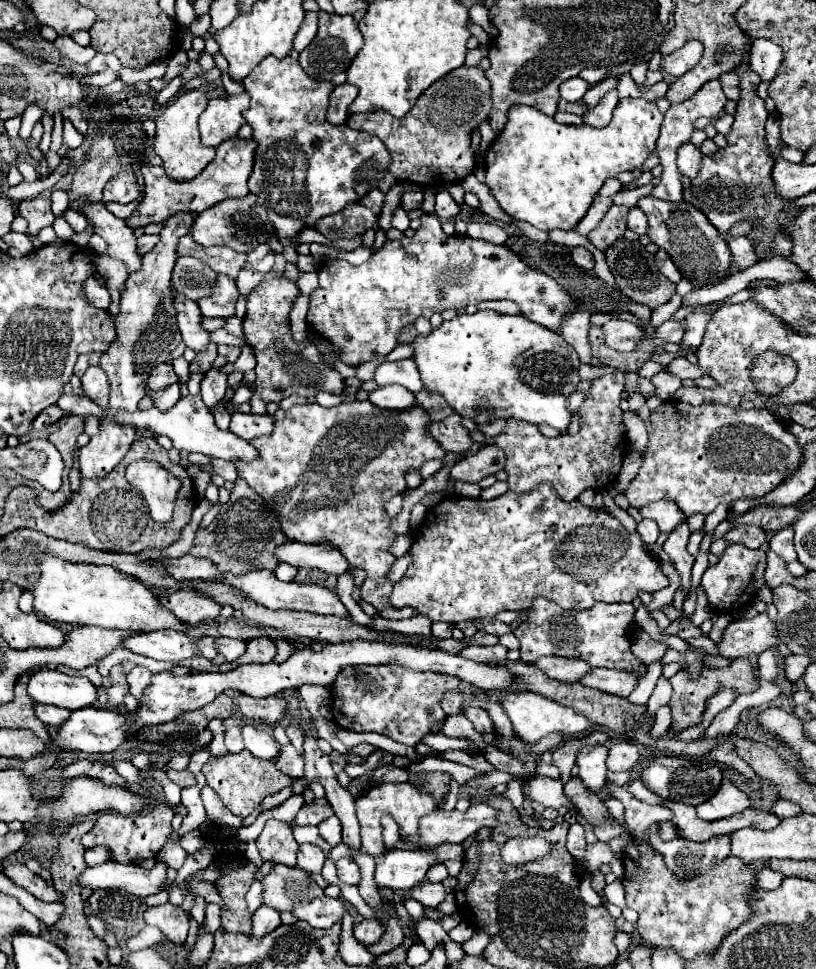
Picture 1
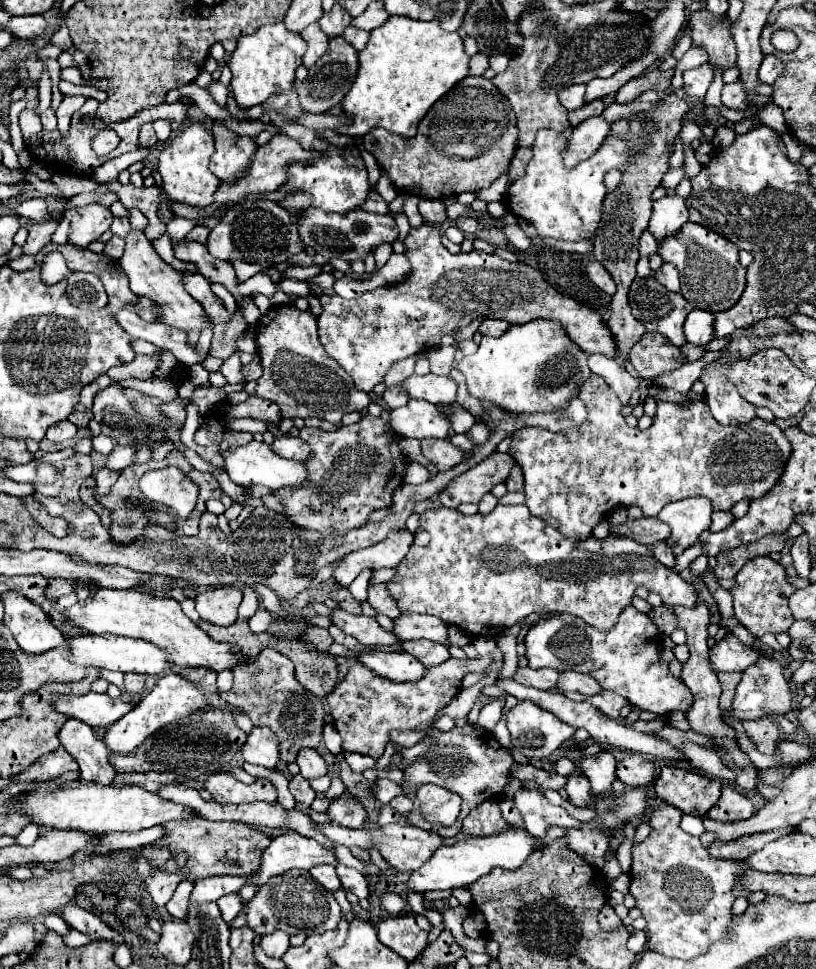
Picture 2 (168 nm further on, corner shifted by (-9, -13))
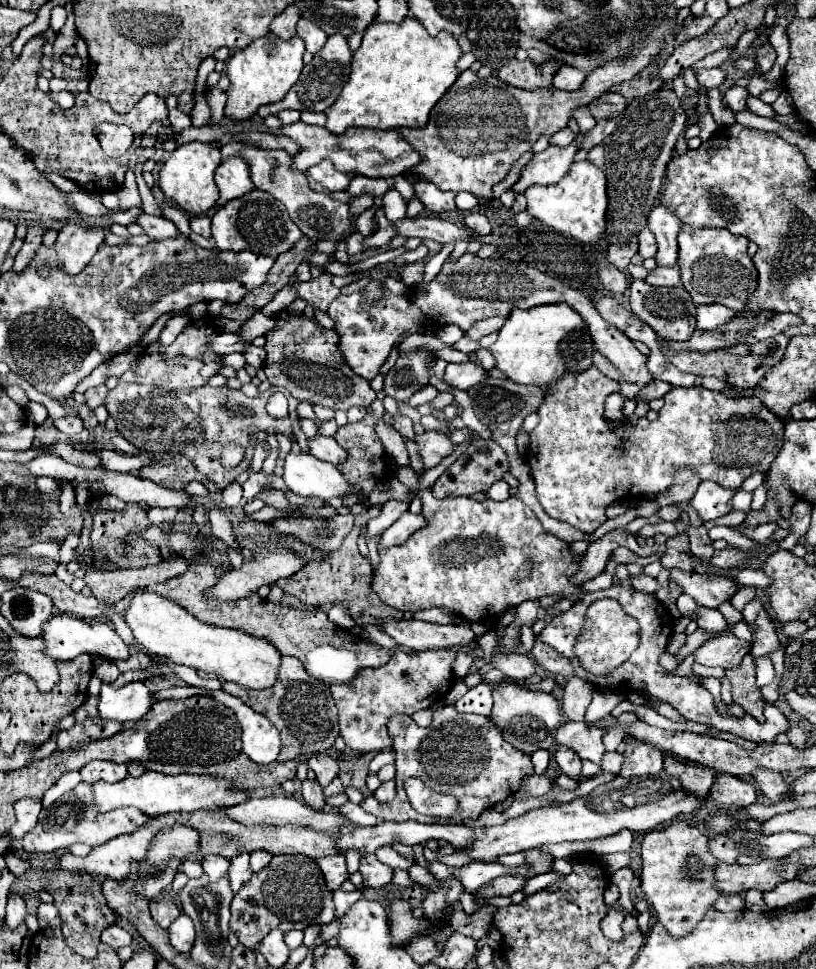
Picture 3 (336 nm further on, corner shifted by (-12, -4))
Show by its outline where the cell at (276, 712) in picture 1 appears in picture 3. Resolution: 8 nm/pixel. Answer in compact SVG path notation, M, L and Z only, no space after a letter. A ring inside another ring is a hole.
M282 657L276 683L262 691L248 691L248 697L244 701L258 713L264 713L276 729L282 729L282 751L278 761L298 759L308 751L330 749L334 745L334 739L338 737L336 705L328 685L310 677L296 657Z

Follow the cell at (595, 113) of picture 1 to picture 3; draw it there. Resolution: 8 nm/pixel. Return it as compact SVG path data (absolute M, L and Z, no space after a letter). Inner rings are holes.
M580 133L568 147L550 145L546 151L536 153L530 159L530 163L524 167L520 181L512 189L516 193L524 193L524 189L534 183L552 185L554 181L560 181L560 177L564 177L564 173L568 173L570 165L574 163L574 157L580 151L582 139L584 139L584 133Z

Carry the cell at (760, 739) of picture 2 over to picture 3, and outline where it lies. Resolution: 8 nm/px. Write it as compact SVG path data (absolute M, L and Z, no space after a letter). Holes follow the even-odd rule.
M748 655L748 657L744 657L744 661L738 667L726 669L726 675L732 683L734 703L738 703L758 723L764 723L766 719L762 713L766 707L766 699L756 685L756 673L754 673L754 665L752 665L752 657Z

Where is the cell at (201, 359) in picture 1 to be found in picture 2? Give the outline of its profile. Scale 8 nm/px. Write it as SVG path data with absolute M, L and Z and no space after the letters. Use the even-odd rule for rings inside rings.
M235 312L235 316L221 324L221 326L213 326L213 340L211 340L211 352L215 358L229 358L235 350L235 342L237 336L243 334L247 330L247 320L243 318L241 312Z

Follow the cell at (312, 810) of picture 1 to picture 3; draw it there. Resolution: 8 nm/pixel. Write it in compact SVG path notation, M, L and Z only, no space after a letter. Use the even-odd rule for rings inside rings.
M452 705L438 707L434 719L428 727L418 727L412 717L392 717L388 721L388 733L392 737L392 747L396 755L396 773L398 789L396 799L390 803L378 803L374 797L362 799L360 807L366 813L372 813L380 821L418 821L418 823L436 823L442 819L418 815L406 797L404 781L408 777L422 777L426 785L440 793L454 795L458 799L458 813L448 819L452 825L464 825L466 819L478 819L478 815L496 803L508 799L520 789L524 777L534 773L530 755L520 753L508 741L504 741L500 729L484 715L462 715Z

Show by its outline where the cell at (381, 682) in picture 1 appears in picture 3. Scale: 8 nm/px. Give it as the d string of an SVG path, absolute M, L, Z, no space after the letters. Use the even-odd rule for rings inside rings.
M432 649L418 653L396 653L382 667L366 667L356 673L356 677L342 685L332 685L332 697L338 707L340 735L352 751L370 753L384 751L392 747L386 723L394 715L414 715L416 711L428 709L440 703L444 695L452 689L456 677L452 673L452 663L456 659L454 649Z

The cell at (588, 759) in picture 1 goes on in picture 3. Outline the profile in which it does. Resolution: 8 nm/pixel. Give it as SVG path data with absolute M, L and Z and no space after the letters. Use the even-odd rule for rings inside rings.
M566 721L556 731L558 745L566 745L580 759L588 759L588 761L598 763L598 765L602 763L602 755L606 753L602 737L604 737L604 733L596 725L576 723L576 721Z

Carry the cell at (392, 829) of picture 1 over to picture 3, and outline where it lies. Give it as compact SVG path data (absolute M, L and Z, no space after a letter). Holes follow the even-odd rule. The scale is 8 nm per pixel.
M386 781L386 783L382 783L382 785L374 791L374 797L376 797L380 803L390 803L390 801L396 797L396 781Z

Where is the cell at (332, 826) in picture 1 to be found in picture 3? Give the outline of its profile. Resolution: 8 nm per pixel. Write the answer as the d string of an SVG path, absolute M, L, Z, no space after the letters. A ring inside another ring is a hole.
M380 847L378 851L376 851L376 857L382 861L382 863L386 863L388 867L392 867L392 869L396 869L396 867L400 867L400 869L408 869L414 861L412 859L404 859L404 857L400 857L394 849L390 849L390 847Z

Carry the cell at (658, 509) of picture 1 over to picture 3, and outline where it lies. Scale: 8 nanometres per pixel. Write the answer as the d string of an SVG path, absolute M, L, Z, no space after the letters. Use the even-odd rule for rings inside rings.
M702 481L694 493L694 497L688 501L690 507L698 513L702 521L712 521L718 517L724 517L728 509L728 501L732 499L736 491L724 489L716 485L714 481Z

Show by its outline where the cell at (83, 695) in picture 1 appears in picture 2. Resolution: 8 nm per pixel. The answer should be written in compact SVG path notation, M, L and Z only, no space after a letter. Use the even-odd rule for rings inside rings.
M89 692L81 698L59 698L55 708L67 716L75 716L89 726L111 726L117 718L123 718L129 710L133 710L137 702L131 700L113 700L107 694Z

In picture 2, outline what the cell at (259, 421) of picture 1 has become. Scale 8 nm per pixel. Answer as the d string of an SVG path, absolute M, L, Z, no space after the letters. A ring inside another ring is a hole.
M277 436L275 442L271 444L271 448L291 460L307 460L311 456L311 448L307 446L307 442L303 442L301 438L285 438L285 436Z

